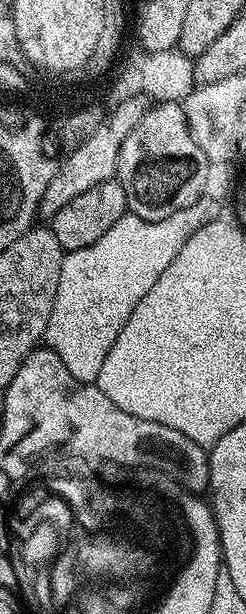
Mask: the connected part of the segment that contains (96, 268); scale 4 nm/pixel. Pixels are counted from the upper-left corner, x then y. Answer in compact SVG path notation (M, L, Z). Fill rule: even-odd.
M213 184L205 189L204 194L190 207L182 207L174 211L174 215L166 215L166 219L151 221L142 219L132 212L125 212L124 217L118 219L116 223L100 239L90 243L88 247L74 249L64 254L62 271L58 279L58 291L54 295L54 303L50 311L50 323L44 332L44 341L47 348L52 349L58 359L62 359L62 364L74 379L78 379L84 385L91 385L96 382L98 375L102 371L102 363L106 363L106 355L110 355L110 347L114 347L114 339L126 327L126 319L138 307L138 303L158 283L162 271L174 263L178 251L186 247L186 239L194 235L206 223L217 220L224 209L223 184Z

